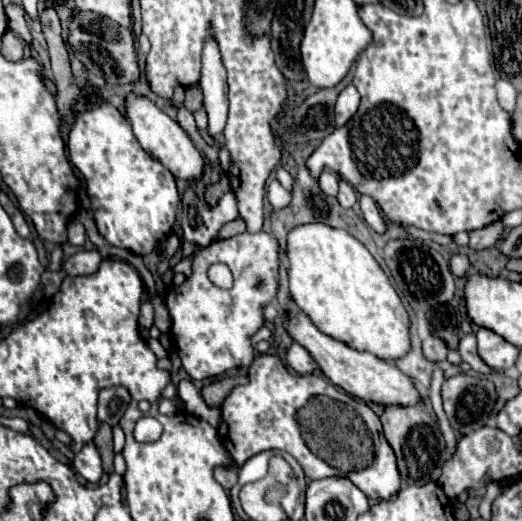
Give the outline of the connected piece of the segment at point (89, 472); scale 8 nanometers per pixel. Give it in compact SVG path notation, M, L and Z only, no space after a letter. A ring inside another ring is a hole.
M90 442L86 444L76 456L74 456L74 466L78 474L88 480L88 482L98 482L102 476L102 462L96 446Z

